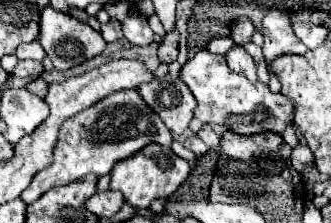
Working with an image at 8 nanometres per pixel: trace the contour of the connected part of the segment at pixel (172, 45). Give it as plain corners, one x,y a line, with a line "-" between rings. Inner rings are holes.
173,28
171,32
167,32
165,40
159,46
159,58
165,64
169,64
169,62
177,60
177,54
179,54
179,32
177,32
177,28

